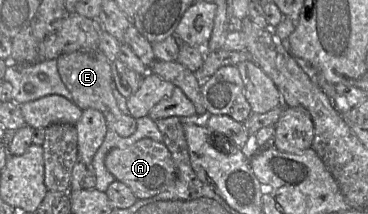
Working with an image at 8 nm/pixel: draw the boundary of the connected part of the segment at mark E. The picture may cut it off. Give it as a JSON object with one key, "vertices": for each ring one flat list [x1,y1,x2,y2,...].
{"vertices":[[98,49,96,51,74,51,63,53,57,59,58,72,62,82,72,95,72,101,81,109,93,108,100,111,111,128,121,137,128,137,136,130,136,119,124,114,112,93,110,61]]}

